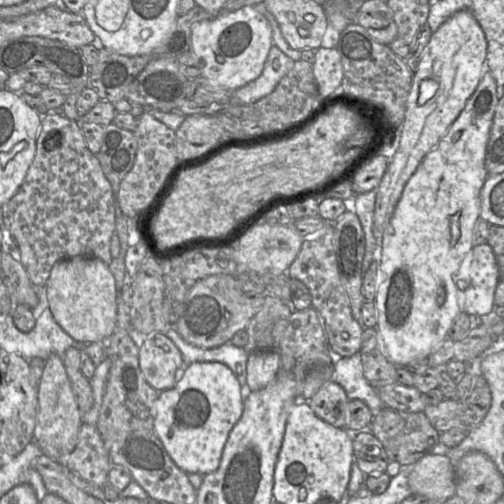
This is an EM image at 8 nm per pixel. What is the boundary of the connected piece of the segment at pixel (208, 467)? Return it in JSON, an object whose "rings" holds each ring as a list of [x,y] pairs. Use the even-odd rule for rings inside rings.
{"rings":[[[221,362],[188,364],[173,388],[159,392],[154,429],[174,463],[185,473],[209,474],[220,465],[230,431],[243,413],[241,386]]]}

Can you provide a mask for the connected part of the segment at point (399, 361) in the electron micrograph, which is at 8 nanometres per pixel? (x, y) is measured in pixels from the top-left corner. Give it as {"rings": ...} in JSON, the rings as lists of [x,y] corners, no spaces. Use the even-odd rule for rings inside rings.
{"rings":[[[489,71],[481,78],[445,136],[425,156],[407,182],[384,230],[375,297],[378,312],[376,329],[381,352],[394,365],[407,365],[415,359],[429,357],[447,339],[454,319],[463,311],[466,291],[471,283],[473,229],[480,218],[480,194],[488,176],[486,147],[498,102],[497,83]],[[439,290],[444,290],[446,294],[443,305],[437,302]]]}

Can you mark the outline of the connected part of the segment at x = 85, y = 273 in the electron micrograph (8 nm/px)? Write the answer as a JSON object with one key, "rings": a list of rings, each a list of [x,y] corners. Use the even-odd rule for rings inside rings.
{"rings":[[[76,256],[54,264],[46,298],[55,321],[77,344],[106,342],[117,326],[116,285],[109,265],[93,256]]]}

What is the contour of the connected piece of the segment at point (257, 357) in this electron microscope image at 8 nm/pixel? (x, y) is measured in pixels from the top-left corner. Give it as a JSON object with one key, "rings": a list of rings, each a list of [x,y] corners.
{"rings":[[[277,350],[250,353],[247,360],[247,384],[257,391],[271,384],[280,371],[280,355]]]}

